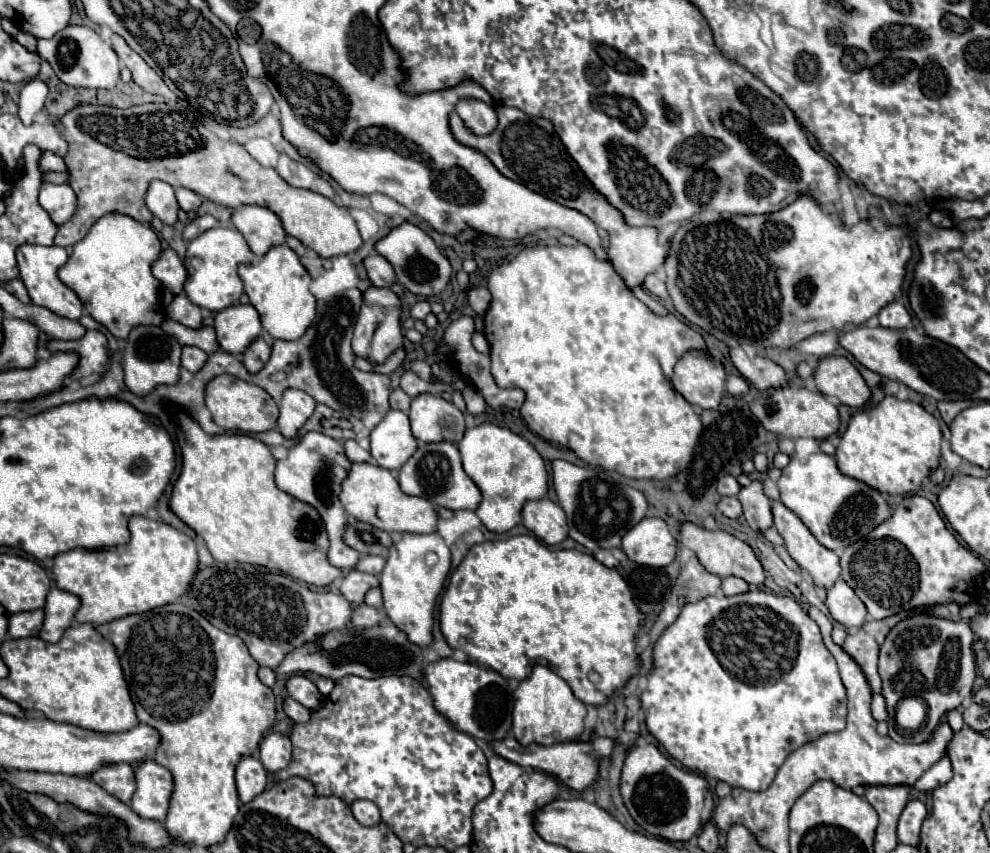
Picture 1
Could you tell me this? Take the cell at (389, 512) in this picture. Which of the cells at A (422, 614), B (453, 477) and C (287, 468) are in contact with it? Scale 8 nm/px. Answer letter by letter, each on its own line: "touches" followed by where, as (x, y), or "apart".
A: touches (415, 533)
B: touches (412, 494)
C: touches (340, 489)

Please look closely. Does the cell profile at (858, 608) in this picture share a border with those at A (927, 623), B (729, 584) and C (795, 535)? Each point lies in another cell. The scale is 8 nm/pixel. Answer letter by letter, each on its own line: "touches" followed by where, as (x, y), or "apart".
A: apart
B: apart
C: touches (833, 583)

